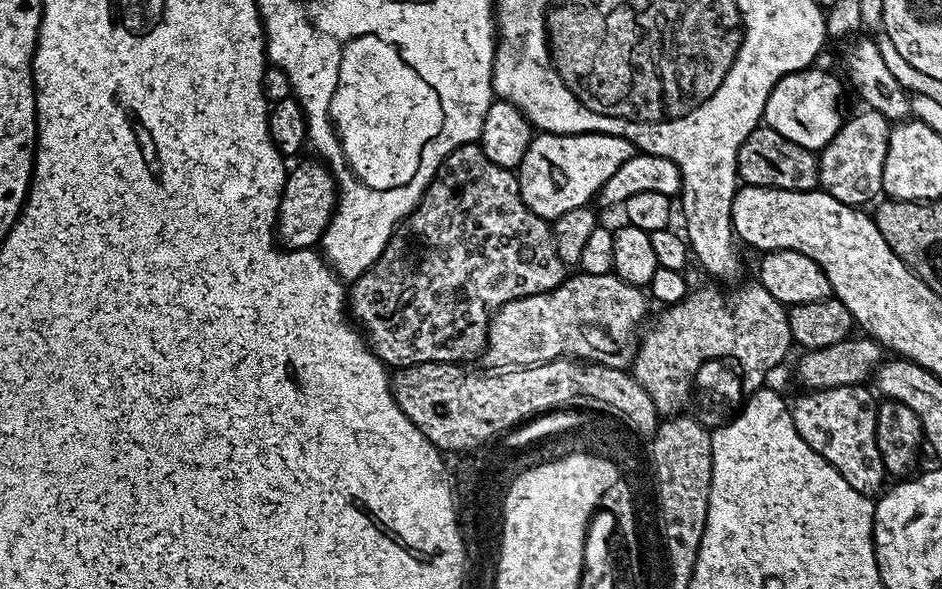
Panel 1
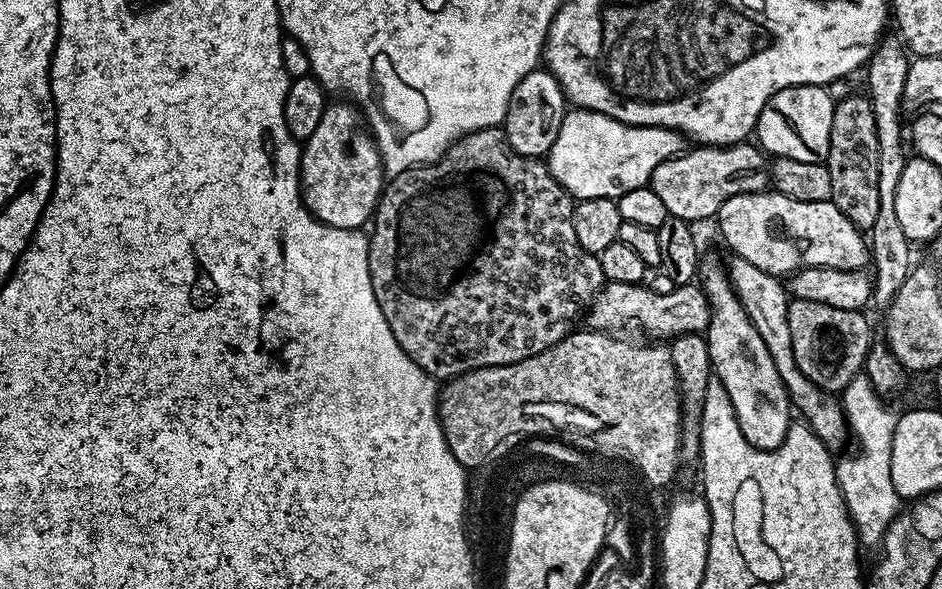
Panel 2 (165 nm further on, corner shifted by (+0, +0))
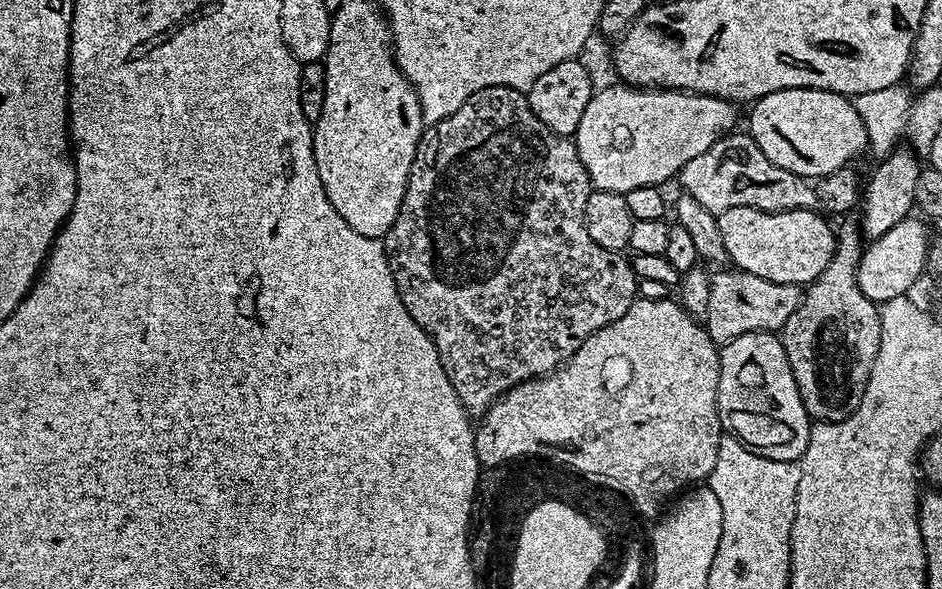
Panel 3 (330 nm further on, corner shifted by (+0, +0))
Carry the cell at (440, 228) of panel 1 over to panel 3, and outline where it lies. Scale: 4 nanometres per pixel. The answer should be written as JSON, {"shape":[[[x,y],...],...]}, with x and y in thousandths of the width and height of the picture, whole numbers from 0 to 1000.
{"shape":[[[520,146],[499,160],[482,194],[469,200],[463,211],[454,211],[446,229],[446,244],[442,251],[442,267],[435,282],[427,350],[418,384],[406,402],[408,430],[418,472],[418,486],[425,501],[427,520],[439,540],[439,547],[461,581],[469,628],[482,655],[488,686],[498,708],[508,710],[517,699],[518,691],[535,672],[546,655],[559,645],[569,645],[589,632],[597,618],[602,618],[607,603],[639,553],[660,540],[672,509],[676,508],[677,470],[666,433],[648,424],[639,424],[626,397],[622,397],[620,358],[622,336],[630,326],[628,304],[624,299],[622,282],[618,282],[610,243],[602,231],[593,231],[583,221],[579,211],[563,187],[559,161],[551,149]]]}

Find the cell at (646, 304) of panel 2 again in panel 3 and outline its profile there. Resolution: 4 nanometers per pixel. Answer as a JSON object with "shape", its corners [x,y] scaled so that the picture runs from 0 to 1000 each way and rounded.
{"shape":[[[773,458],[757,460],[752,479],[754,520],[749,555],[752,570],[760,586],[768,587],[779,574],[788,574],[788,567],[797,564],[827,565],[834,540],[839,540],[839,533],[847,526],[851,501],[850,484],[822,479],[805,472],[805,465],[785,458],[769,460]]]}

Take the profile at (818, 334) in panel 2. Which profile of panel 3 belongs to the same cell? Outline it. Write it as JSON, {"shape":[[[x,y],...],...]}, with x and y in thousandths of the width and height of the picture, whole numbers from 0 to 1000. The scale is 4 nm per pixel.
{"shape":[[[904,370],[891,375],[892,387],[890,380],[890,392],[886,396],[887,426],[884,428],[877,458],[873,458],[869,472],[852,491],[847,526],[843,526],[839,540],[834,540],[832,555],[827,565],[854,694],[863,715],[876,720],[894,716],[902,710],[907,696],[911,696],[930,613],[936,567],[934,523],[927,509],[919,506],[919,499],[915,499],[909,470],[909,453],[913,450],[913,435],[918,424],[919,407],[914,399],[912,379],[908,372],[900,372]]]}

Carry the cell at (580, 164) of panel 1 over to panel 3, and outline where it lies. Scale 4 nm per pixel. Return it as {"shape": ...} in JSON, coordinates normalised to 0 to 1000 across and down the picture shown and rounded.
{"shape":[[[654,139],[651,149],[641,149],[638,156],[637,151],[630,154],[626,173],[622,180],[622,194],[618,194],[618,207],[614,207],[609,243],[616,263],[618,282],[622,282],[624,299],[628,304],[630,321],[661,329],[674,319],[690,319],[704,314],[704,306],[709,306],[712,299],[714,304],[722,287],[728,282],[728,275],[732,275],[732,268],[741,268],[741,261],[754,255],[754,248],[758,248],[758,241],[762,241],[765,231],[776,226],[782,216],[781,183],[782,178],[780,175],[768,170],[761,163],[742,163],[739,156],[697,153],[695,149],[672,149],[661,139]]]}

